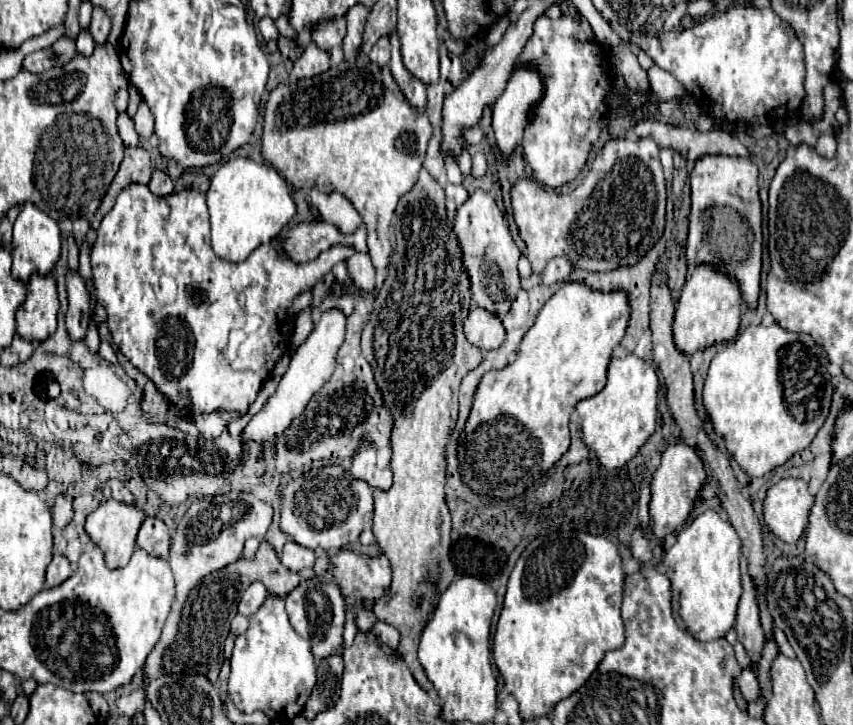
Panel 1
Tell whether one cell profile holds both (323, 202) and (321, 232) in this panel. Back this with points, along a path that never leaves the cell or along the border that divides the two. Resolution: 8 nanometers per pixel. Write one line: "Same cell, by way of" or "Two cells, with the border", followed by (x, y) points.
Two cells, with the border (317, 219), (323, 220), (325, 223), (330, 223), (331, 225), (334, 225), (342, 234), (345, 235), (350, 235), (351, 233), (354, 233), (362, 224)

